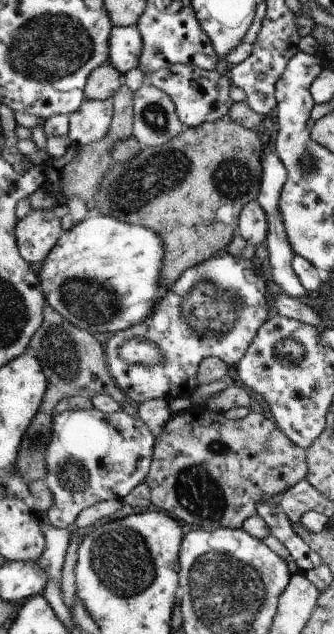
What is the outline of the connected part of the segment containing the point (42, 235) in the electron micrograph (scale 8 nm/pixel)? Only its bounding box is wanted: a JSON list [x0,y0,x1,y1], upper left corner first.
[16,209,64,267]

